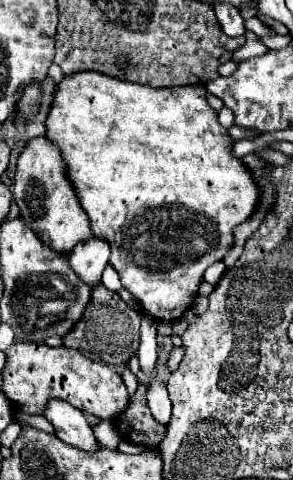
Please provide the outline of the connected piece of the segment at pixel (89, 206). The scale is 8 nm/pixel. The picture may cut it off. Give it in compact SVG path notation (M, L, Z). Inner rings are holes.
M84 71L78 75L66 77L66 79L62 79L62 83L58 83L56 95L52 101L52 109L46 119L46 129L48 129L46 135L50 135L50 139L54 139L54 143L58 143L62 157L66 159L68 177L70 177L74 189L78 191L80 205L86 209L92 233L106 237L110 243L110 249L112 249L110 265L118 271L122 285L134 295L134 299L140 303L140 307L144 311L148 311L154 319L158 319L158 321L180 319L192 307L206 267L222 261L228 255L228 251L234 245L234 235L232 235L234 227L244 223L246 219L250 219L260 201L258 183L250 175L248 167L240 159L234 157L234 153L232 153L234 139L228 135L228 129L224 129L218 123L218 113L208 105L206 89L198 87L198 85L178 87L178 89L152 89L148 85L134 85L134 83L126 83L120 79L110 79L106 75L98 75L92 71Z

